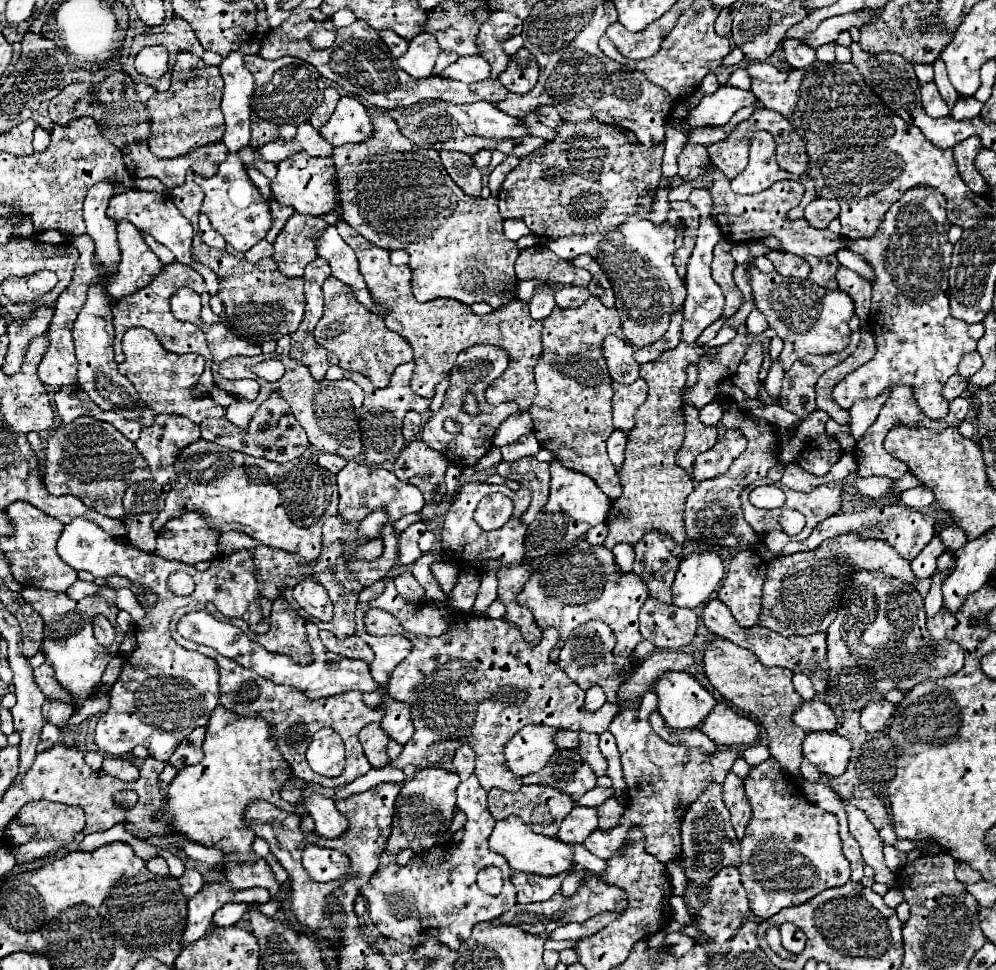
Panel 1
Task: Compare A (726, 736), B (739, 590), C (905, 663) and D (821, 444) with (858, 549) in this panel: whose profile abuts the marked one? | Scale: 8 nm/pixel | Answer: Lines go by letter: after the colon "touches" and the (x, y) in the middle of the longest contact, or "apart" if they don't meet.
A: apart
B: touches (761, 592)
C: touches (881, 574)
D: apart

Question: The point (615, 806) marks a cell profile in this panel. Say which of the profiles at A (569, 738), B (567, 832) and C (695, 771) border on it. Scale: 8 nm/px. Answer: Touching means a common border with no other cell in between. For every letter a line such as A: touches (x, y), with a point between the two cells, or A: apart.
A: apart
B: touches (597, 816)
C: touches (617, 825)

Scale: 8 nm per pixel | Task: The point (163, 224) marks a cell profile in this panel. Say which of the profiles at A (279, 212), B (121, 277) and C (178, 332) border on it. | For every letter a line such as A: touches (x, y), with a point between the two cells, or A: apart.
A: apart
B: touches (132, 225)
C: touches (183, 263)

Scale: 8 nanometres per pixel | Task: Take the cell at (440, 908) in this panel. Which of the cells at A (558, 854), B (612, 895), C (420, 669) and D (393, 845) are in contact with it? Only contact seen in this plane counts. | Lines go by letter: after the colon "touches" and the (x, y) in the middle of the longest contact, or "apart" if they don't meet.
A: touches (495, 851)
B: touches (505, 912)
C: touches (480, 783)
D: touches (456, 796)

